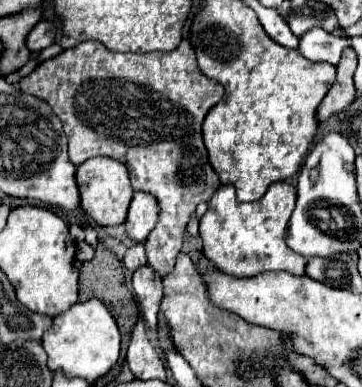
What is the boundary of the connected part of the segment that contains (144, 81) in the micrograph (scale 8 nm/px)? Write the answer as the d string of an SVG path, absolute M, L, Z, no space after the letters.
M94 40L82 42L82 44L78 44L76 48L64 50L64 52L60 52L56 58L50 58L50 60L46 60L46 62L42 62L40 66L36 66L32 74L28 74L26 78L22 78L20 90L26 92L26 94L36 96L36 98L40 98L40 100L46 100L46 102L54 108L54 114L62 120L64 132L66 132L66 136L68 136L68 152L70 152L72 164L78 166L78 164L86 162L88 158L94 158L94 156L108 156L108 158L114 158L114 160L122 160L122 158L124 158L124 164L128 166L128 172L130 172L132 188L152 194L152 196L156 198L156 202L158 202L158 208L160 208L160 210L158 210L158 222L156 222L154 230L148 234L148 238L144 240L148 264L150 264L154 270L158 270L160 276L166 276L168 272L172 272L172 268L174 268L174 264L176 264L176 256L178 256L178 252L180 252L180 248L182 248L184 228L186 228L186 224L188 224L192 212L196 210L196 206L198 206L200 202L208 202L208 200L214 196L214 192L220 188L220 180L216 178L216 172L214 172L214 168L212 168L210 162L208 162L206 148L204 148L204 142L202 142L202 122L204 122L208 110L210 110L214 104L218 104L218 102L222 100L224 88L222 88L222 84L218 84L216 80L206 78L206 76L200 72L198 64L196 64L196 54L194 54L194 48L190 46L190 42L188 42L188 40L182 40L180 46L178 46L174 52L148 52L148 54L110 52L110 50L106 50L100 42L94 42Z

